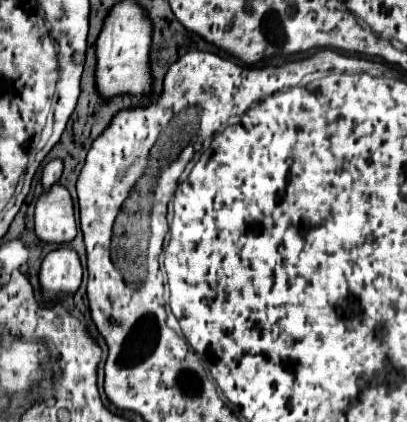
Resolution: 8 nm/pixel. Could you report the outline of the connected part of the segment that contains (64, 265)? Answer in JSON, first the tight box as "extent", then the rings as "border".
{"extent":[40,247,82,303],"border":[[[58,247],[46,255],[40,269],[40,285],[46,303],[64,293],[74,293],[80,287],[80,283],[82,263],[74,249]]]}

